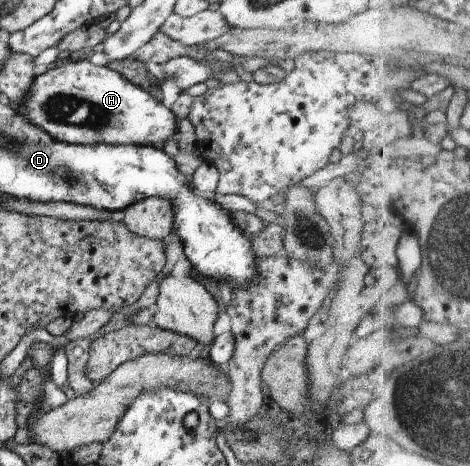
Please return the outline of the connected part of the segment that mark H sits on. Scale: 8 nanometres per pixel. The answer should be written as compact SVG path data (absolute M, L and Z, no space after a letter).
M88 59L68 62L48 69L33 79L29 92L24 96L22 104L16 107L31 124L38 126L51 138L64 143L110 145L138 144L161 146L166 140L175 137L178 130L175 115L162 102L158 102L151 94L139 85L125 79L118 71L109 66L95 65Z

